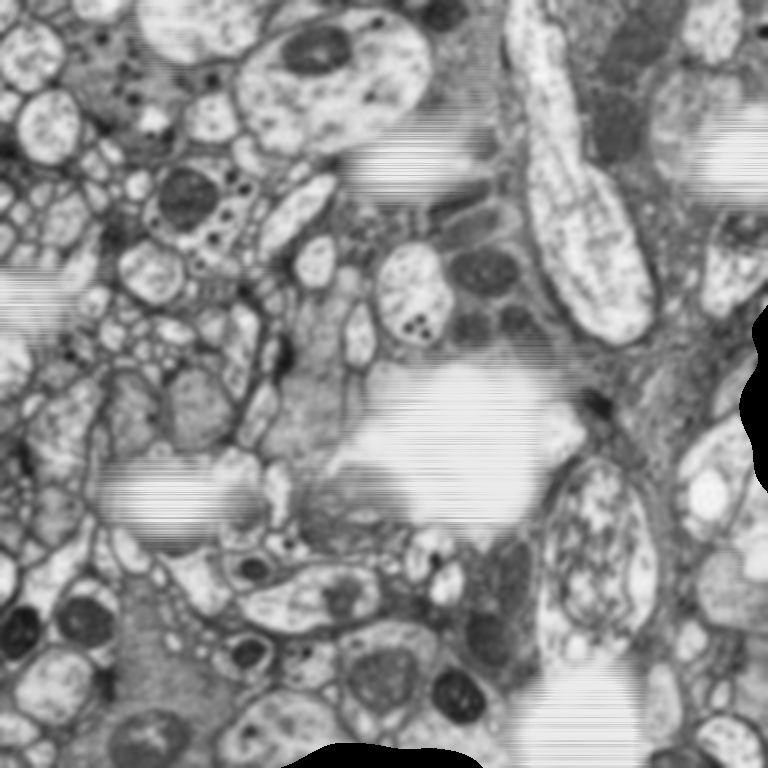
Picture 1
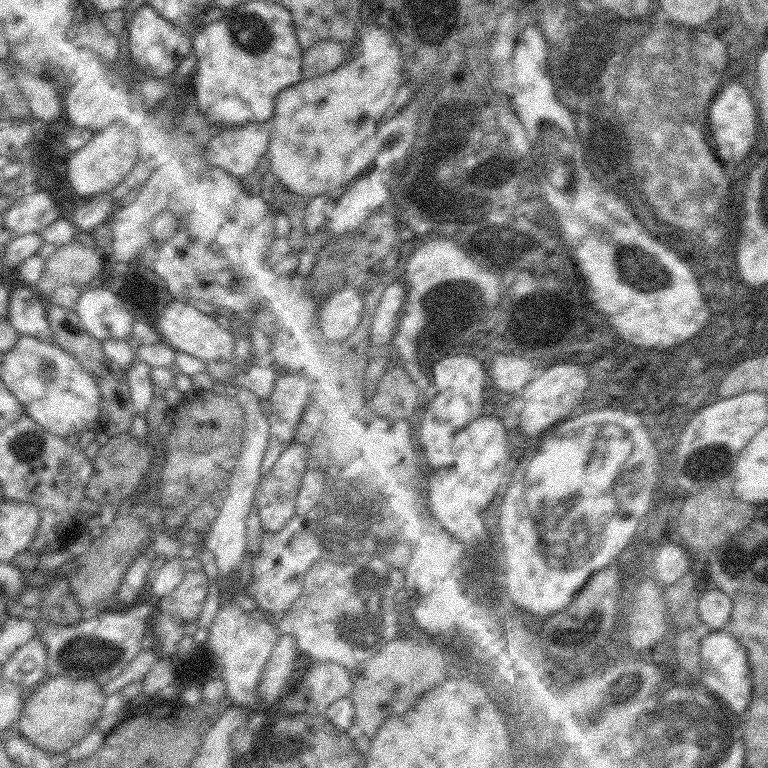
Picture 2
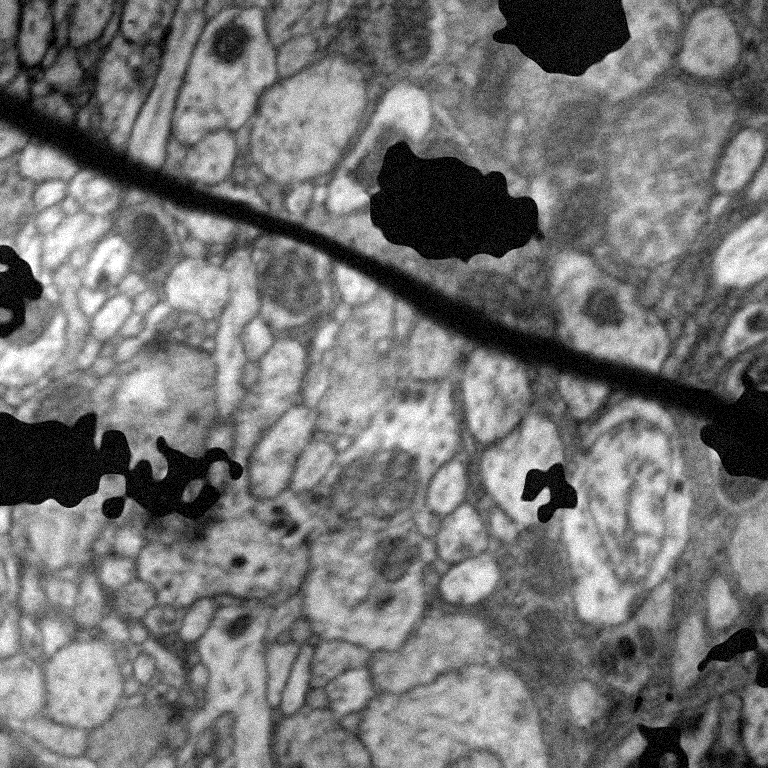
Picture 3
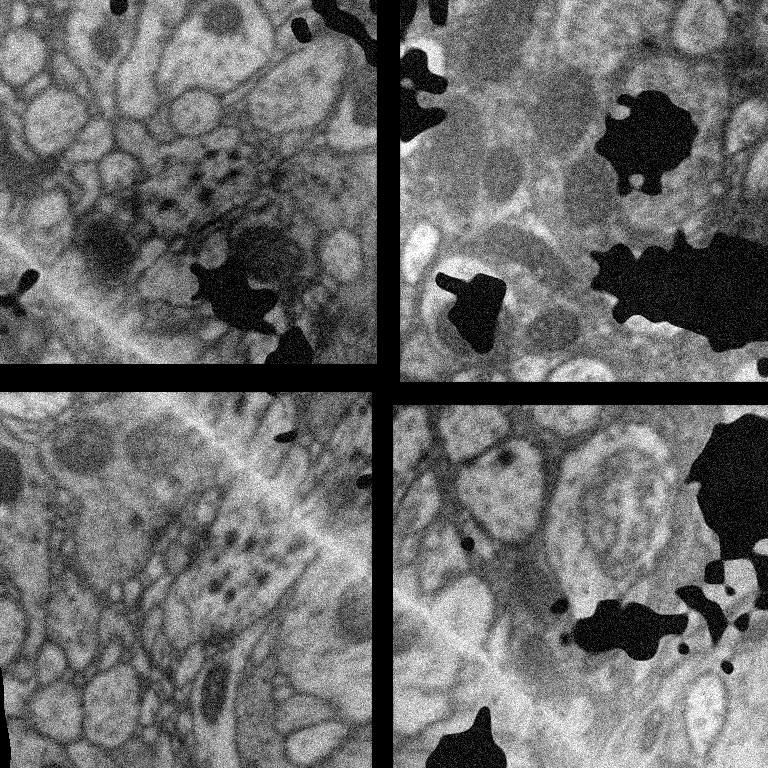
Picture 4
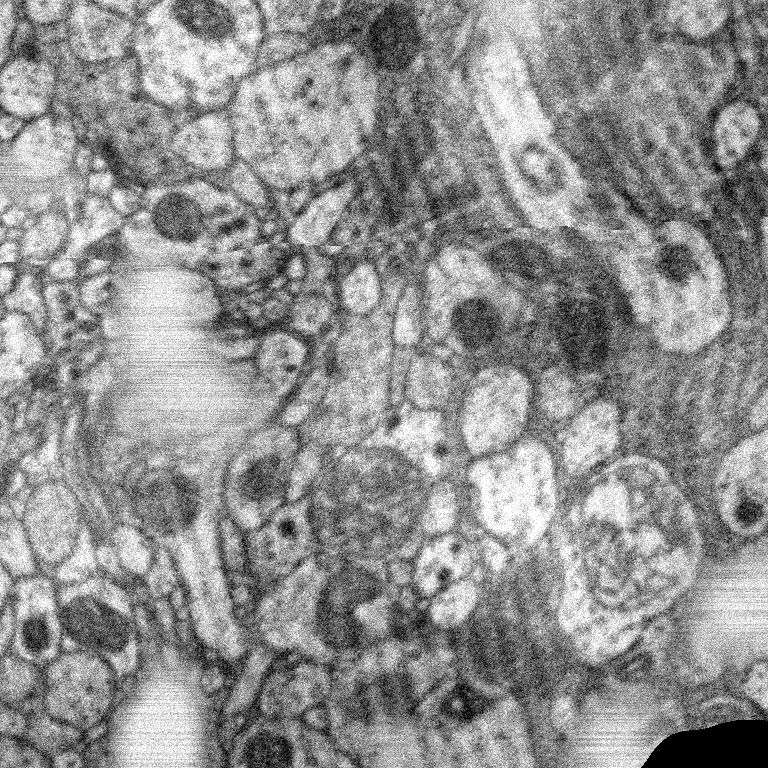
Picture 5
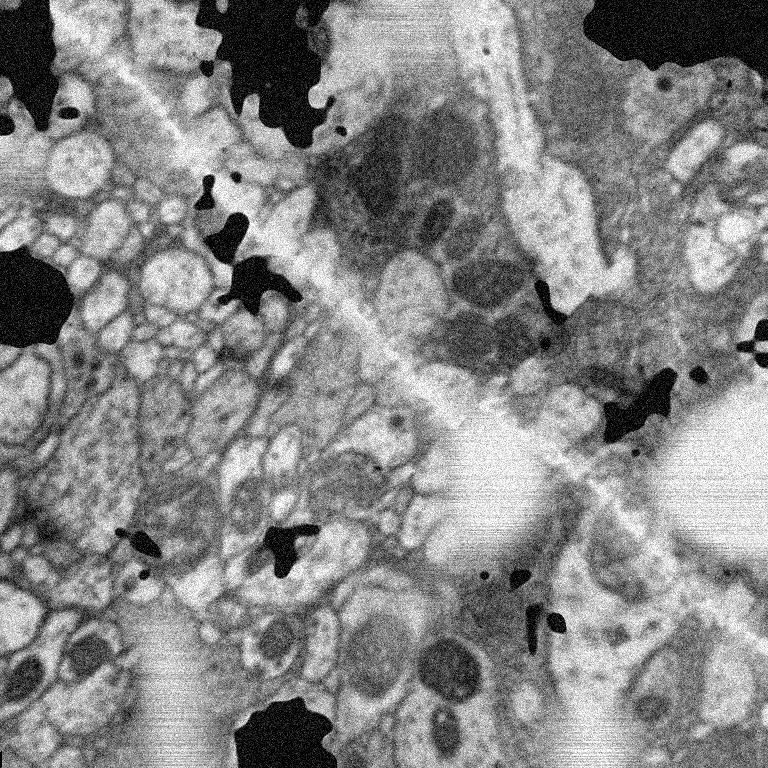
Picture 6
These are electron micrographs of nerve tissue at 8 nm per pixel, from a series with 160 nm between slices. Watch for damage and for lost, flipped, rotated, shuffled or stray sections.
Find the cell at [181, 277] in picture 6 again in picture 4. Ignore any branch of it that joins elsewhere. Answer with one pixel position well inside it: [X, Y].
[171, 276]

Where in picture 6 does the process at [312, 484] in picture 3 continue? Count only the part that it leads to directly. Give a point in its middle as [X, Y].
[283, 455]

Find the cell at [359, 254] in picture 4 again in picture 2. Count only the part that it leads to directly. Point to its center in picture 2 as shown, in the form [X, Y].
[341, 315]

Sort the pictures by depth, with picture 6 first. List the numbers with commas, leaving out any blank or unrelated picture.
6, 1, 5, 2, 3, 4

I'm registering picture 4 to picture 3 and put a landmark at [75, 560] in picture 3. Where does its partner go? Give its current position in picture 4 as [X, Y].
[110, 588]

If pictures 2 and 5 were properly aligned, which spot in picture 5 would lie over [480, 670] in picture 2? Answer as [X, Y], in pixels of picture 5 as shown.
[495, 676]

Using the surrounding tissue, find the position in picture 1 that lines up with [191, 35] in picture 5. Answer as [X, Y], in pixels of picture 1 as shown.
[201, 4]

